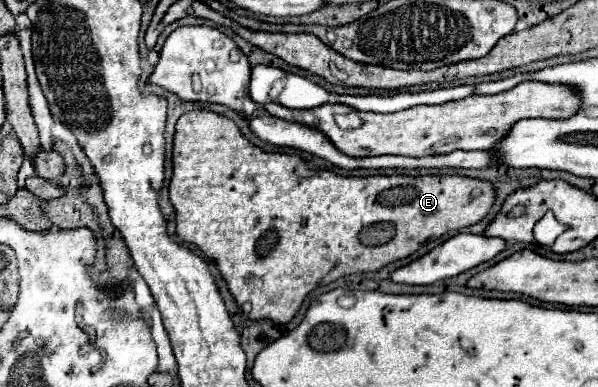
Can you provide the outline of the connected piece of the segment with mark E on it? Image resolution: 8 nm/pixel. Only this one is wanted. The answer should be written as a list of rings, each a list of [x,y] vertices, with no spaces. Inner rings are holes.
[[[190,110],[186,114],[180,116],[180,120],[176,122],[176,134],[174,134],[174,152],[172,152],[172,162],[174,162],[174,172],[172,172],[172,180],[168,186],[170,192],[170,202],[176,210],[176,234],[182,242],[188,244],[196,244],[210,260],[216,262],[222,278],[228,284],[230,294],[234,296],[236,304],[240,310],[248,312],[248,320],[272,320],[274,324],[288,324],[294,314],[298,312],[302,300],[316,288],[322,284],[330,284],[342,276],[350,276],[356,272],[374,272],[384,268],[390,262],[402,260],[410,254],[414,254],[428,238],[440,238],[448,232],[460,230],[462,226],[472,226],[476,222],[480,222],[488,210],[492,208],[494,202],[494,190],[490,182],[482,182],[482,180],[474,180],[474,178],[466,178],[466,176],[370,176],[370,178],[346,178],[346,176],[336,176],[330,170],[320,170],[314,168],[314,172],[308,168],[304,170],[306,162],[296,156],[296,154],[266,154],[262,152],[258,146],[250,144],[238,130],[238,126],[220,116],[214,114],[210,110]],[[364,228],[364,244],[360,242],[360,232]]]

